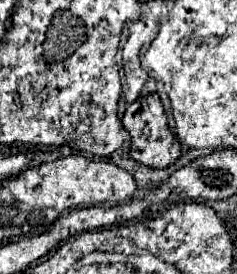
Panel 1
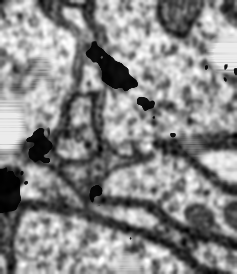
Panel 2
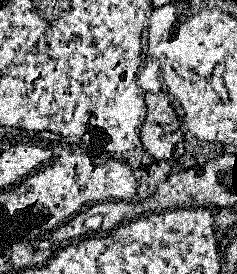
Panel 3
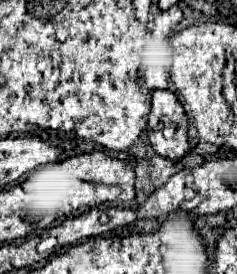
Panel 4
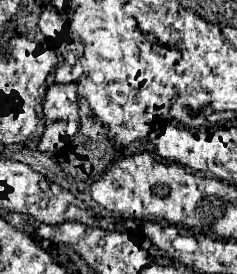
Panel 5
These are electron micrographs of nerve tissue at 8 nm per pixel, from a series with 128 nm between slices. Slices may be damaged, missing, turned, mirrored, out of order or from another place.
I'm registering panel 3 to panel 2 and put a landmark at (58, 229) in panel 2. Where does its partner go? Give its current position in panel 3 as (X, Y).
(178, 229)

